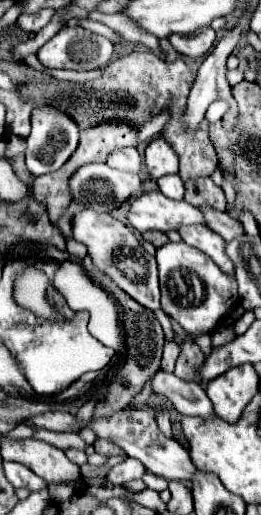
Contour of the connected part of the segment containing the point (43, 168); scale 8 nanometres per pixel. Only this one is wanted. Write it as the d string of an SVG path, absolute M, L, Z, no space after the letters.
M41 104L31 114L31 132L27 136L27 168L33 176L59 170L79 144L79 124L63 110Z

